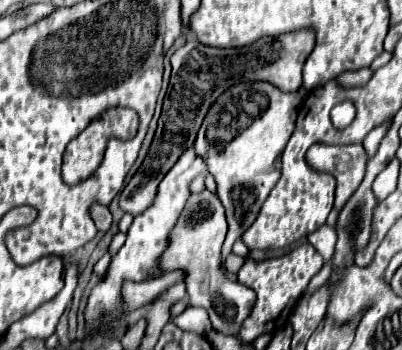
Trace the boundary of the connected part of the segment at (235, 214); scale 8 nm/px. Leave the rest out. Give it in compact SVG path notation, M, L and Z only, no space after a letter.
M262 81L252 83L251 87L268 98L268 108L258 118L254 118L254 122L250 126L246 126L230 144L226 144L226 148L222 152L208 156L204 146L198 148L208 164L208 172L216 180L216 194L226 208L226 219L230 226L222 246L222 261L225 261L232 252L232 244L256 220L260 206L264 204L270 190L276 186L276 182L280 178L280 170L282 170L280 154L286 148L286 144L294 132L296 116L304 102L304 96L300 96L300 94L306 92L304 88L300 88L298 92L286 94L286 92L278 90L274 84Z

